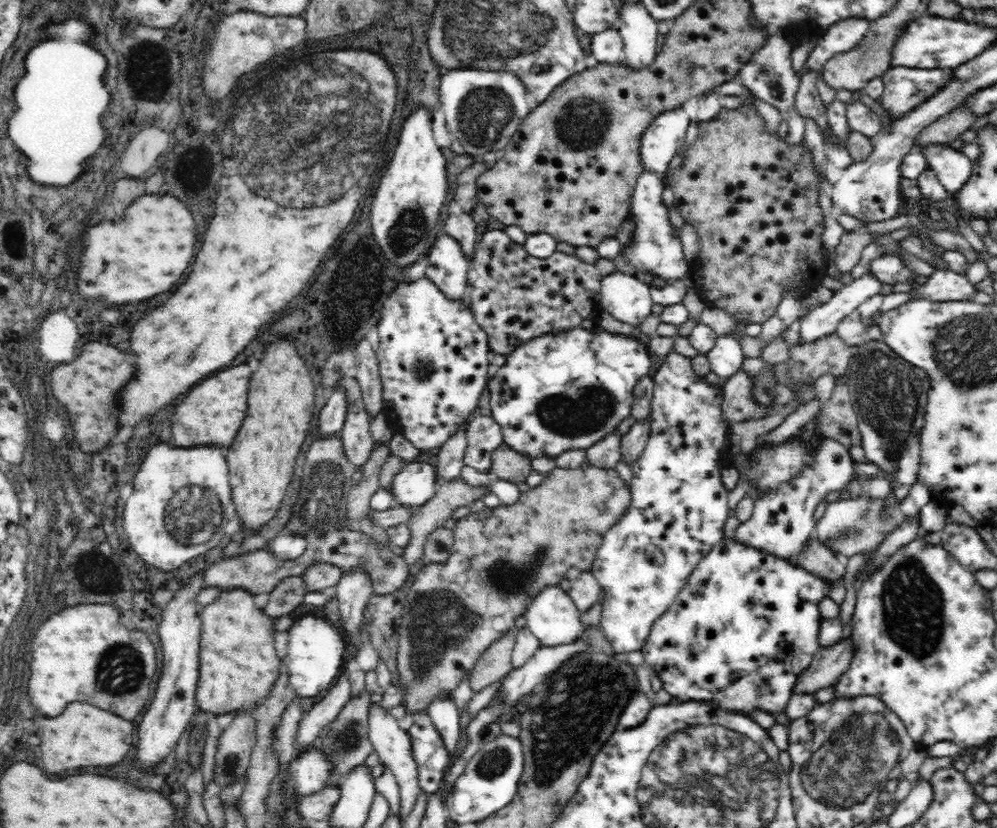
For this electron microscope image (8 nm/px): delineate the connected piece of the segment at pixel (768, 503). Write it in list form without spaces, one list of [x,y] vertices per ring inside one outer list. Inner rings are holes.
[[[822,438],[818,443],[818,454],[814,454],[814,466],[797,474],[798,478],[794,477],[794,486],[782,486],[782,490],[774,489],[774,494],[766,494],[762,502],[755,502],[752,516],[740,522],[732,538],[738,543],[745,543],[746,546],[766,551],[774,557],[797,565],[796,555],[807,545],[810,532],[816,524],[814,511],[818,504],[829,492],[841,491],[854,478],[854,462],[848,451],[837,440]]]

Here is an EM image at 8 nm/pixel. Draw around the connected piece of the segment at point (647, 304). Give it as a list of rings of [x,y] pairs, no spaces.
[[[615,270],[602,277],[599,305],[617,321],[639,328],[651,314],[653,302],[643,279]]]

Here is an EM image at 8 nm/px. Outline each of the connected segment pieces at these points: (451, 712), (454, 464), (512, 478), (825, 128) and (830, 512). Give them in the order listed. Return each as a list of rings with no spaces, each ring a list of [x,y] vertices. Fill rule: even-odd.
[[[441,697],[440,700],[430,702],[426,712],[430,715],[436,730],[442,736],[445,747],[454,754],[458,748],[460,738],[460,712],[454,698]]]
[[[469,420],[457,429],[457,432],[439,447],[438,459],[438,482],[450,481],[461,476],[464,465],[464,455],[467,449],[467,425]]]
[[[503,442],[491,456],[491,477],[506,480],[512,483],[524,483],[532,472],[531,457],[527,454],[515,452]]]
[[[806,73],[800,79],[799,89],[796,93],[796,110],[803,117],[809,116],[816,121],[824,136],[824,142],[830,141],[832,145],[844,147],[844,141],[834,134],[826,119],[826,103],[820,98],[816,89],[816,73]]]
[[[920,482],[914,483],[907,491],[898,492],[897,497],[894,504],[887,504],[887,497],[870,498],[865,494],[828,503],[823,515],[817,520],[815,538],[818,542],[825,543],[826,548],[834,554],[842,556],[844,561],[855,554],[867,558],[876,552],[885,536],[902,523],[918,521],[922,507],[932,500],[930,491]]]

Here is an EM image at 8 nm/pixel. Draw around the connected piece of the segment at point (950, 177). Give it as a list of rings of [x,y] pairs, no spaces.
[[[949,143],[917,146],[916,151],[922,154],[926,168],[934,170],[938,181],[948,192],[955,192],[970,180],[973,162]]]

